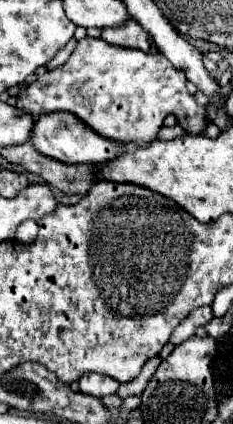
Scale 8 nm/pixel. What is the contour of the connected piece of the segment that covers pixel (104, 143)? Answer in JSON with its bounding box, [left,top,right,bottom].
[32,113,128,165]

